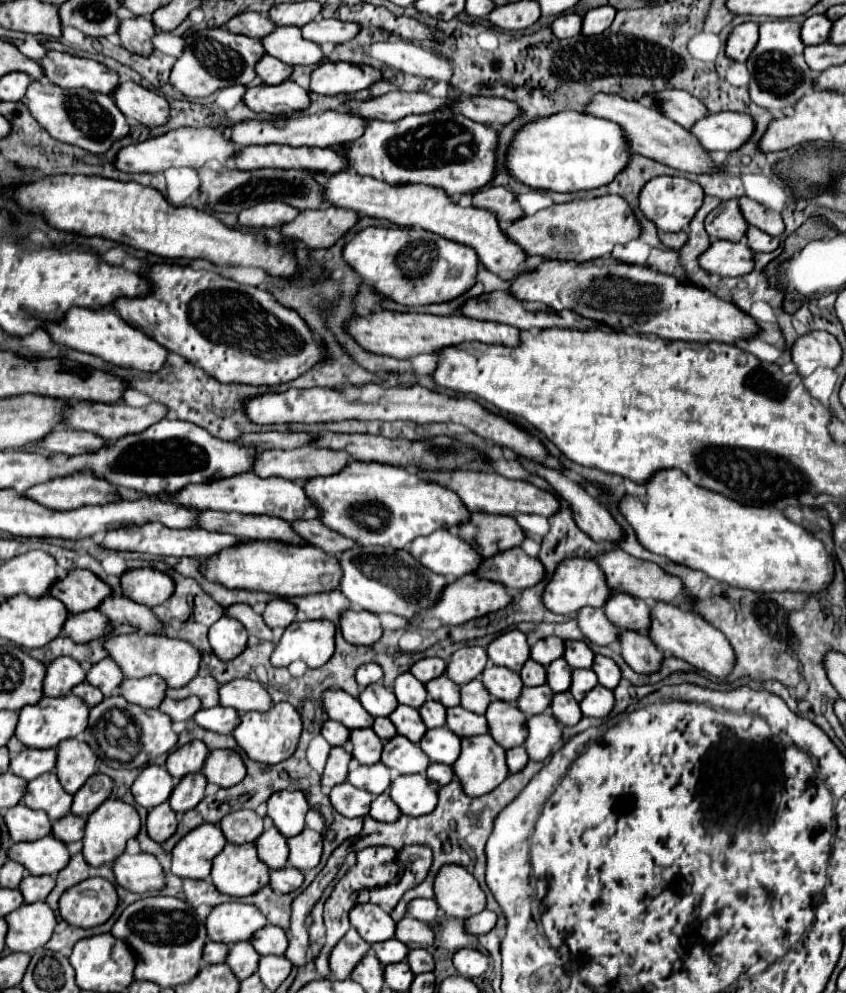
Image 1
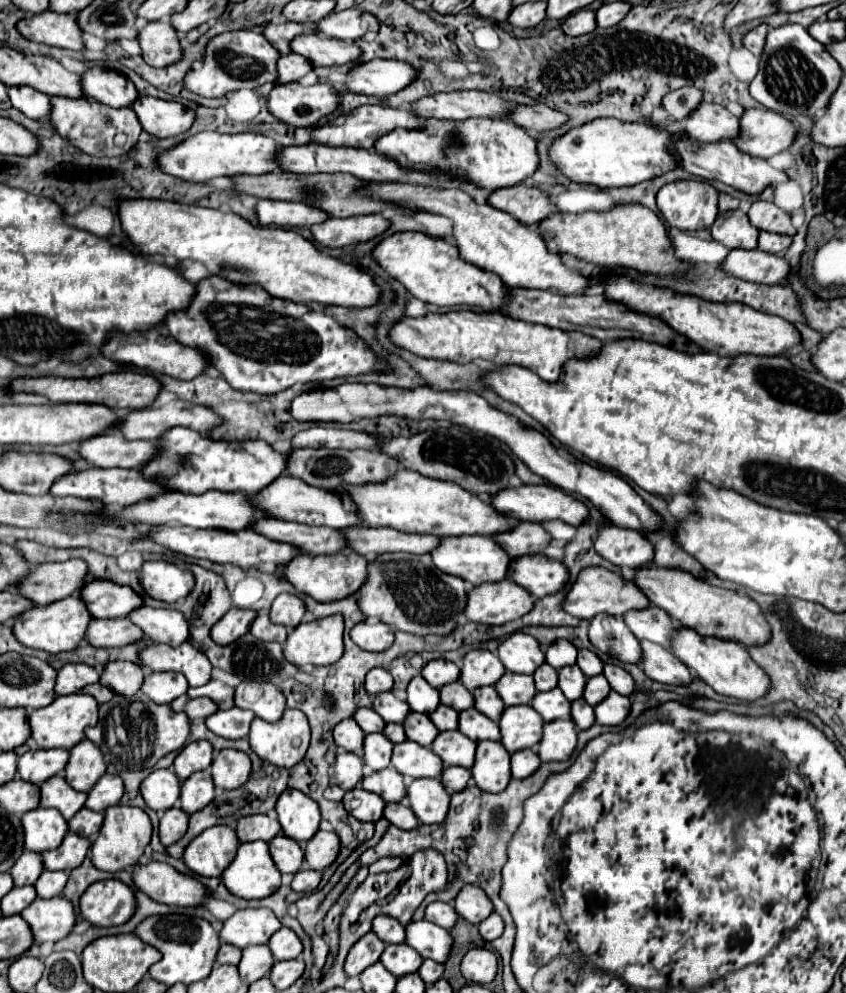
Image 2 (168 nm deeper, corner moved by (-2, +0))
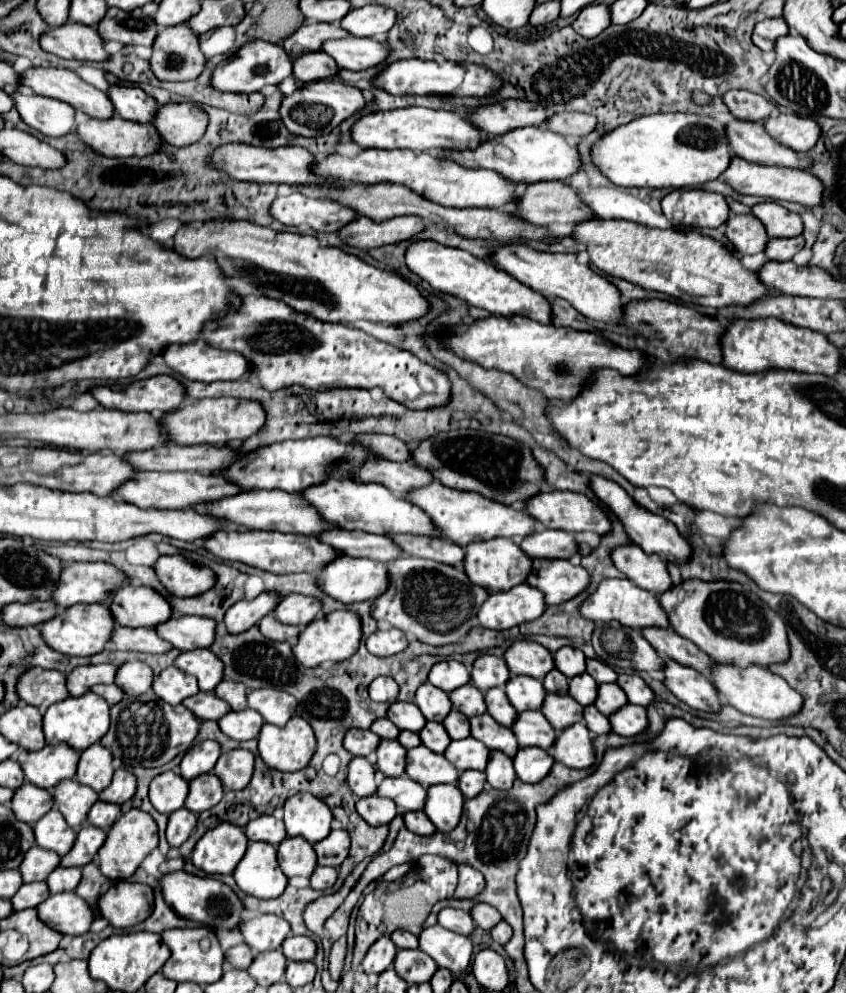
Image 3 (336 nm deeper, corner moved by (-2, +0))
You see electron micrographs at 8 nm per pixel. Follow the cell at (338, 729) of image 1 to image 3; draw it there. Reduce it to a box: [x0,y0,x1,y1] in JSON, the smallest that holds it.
[345,728,381,756]

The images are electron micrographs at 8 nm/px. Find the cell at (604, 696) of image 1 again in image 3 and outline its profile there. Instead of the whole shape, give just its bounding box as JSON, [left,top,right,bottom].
[609,704,649,738]

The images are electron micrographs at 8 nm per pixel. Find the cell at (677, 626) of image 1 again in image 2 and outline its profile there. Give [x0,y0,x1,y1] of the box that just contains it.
[671,628,769,700]

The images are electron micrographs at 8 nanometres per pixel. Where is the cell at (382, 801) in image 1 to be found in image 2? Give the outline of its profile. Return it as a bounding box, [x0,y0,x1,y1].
[383,802,417,830]

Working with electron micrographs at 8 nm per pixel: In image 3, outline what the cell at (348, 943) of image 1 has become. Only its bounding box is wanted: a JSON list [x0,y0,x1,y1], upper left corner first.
[363,936,397,974]

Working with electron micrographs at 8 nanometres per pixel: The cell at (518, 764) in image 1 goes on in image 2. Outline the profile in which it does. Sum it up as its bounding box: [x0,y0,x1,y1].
[511,748,541,778]

